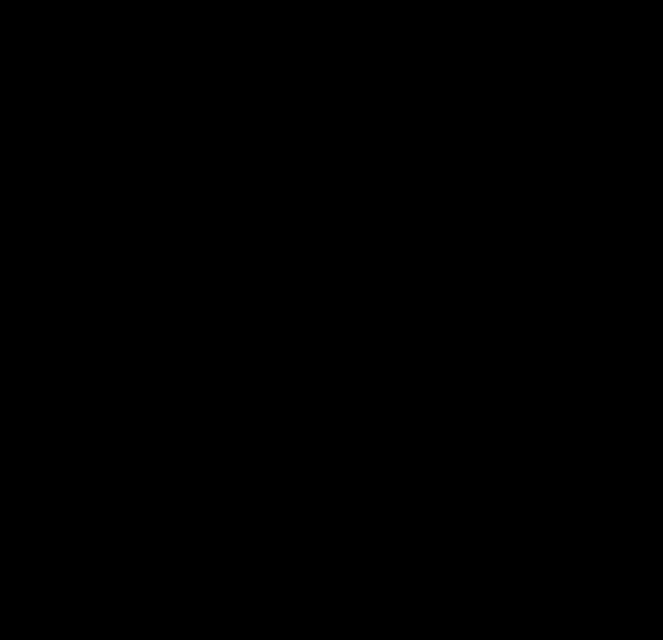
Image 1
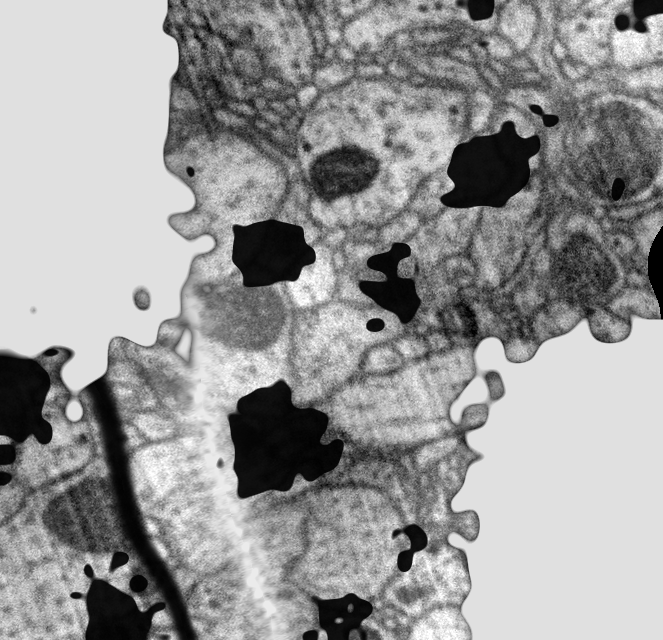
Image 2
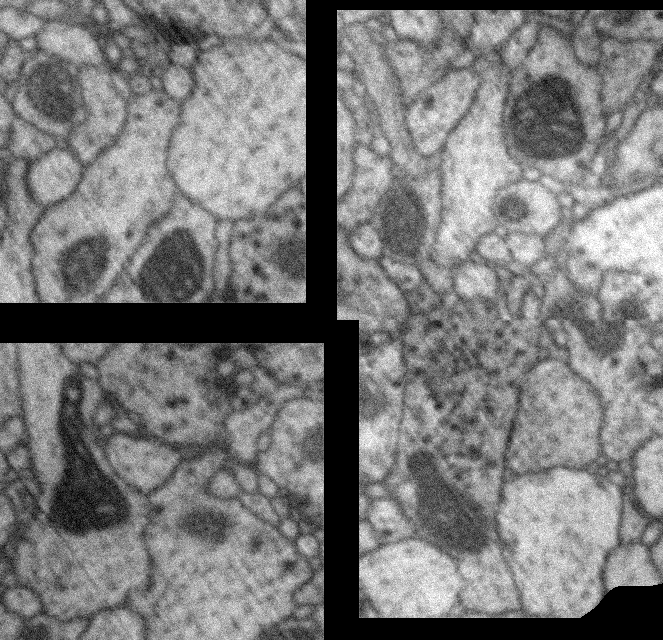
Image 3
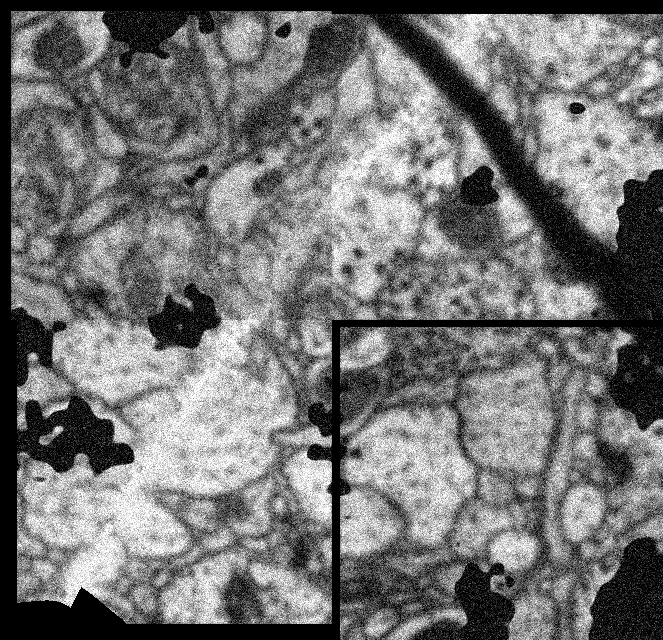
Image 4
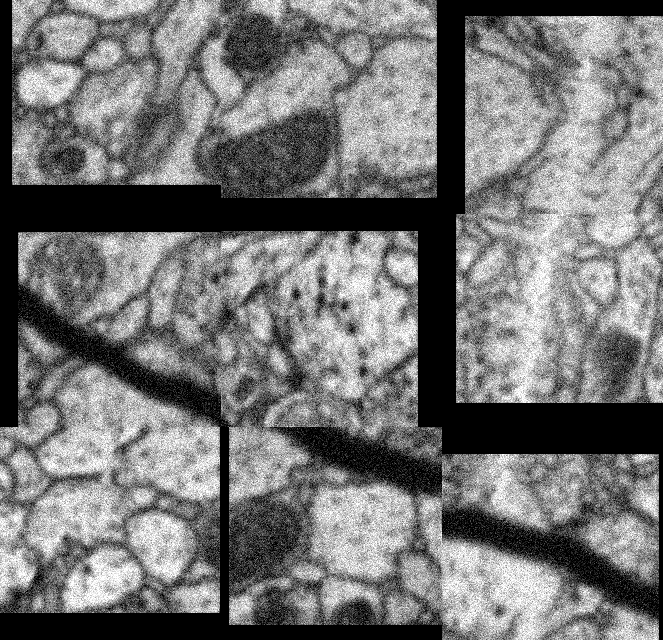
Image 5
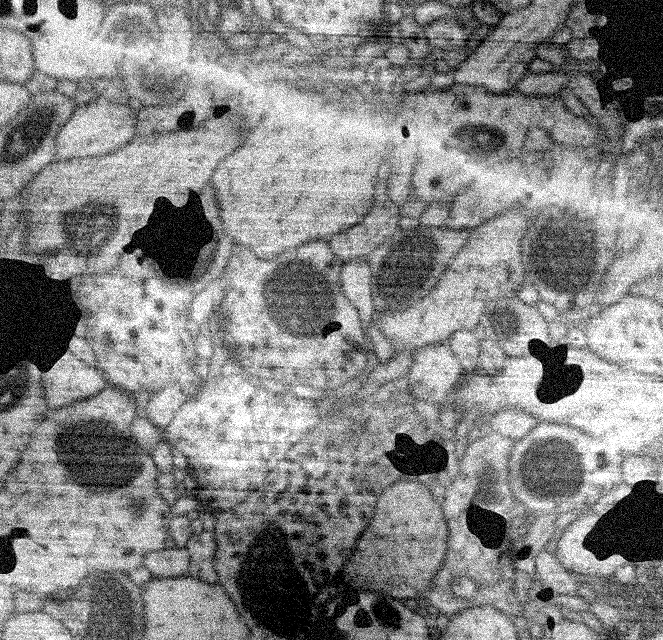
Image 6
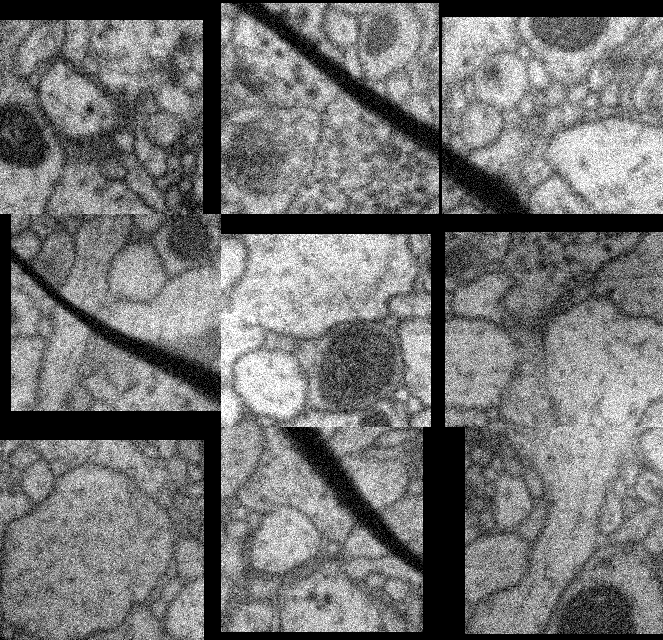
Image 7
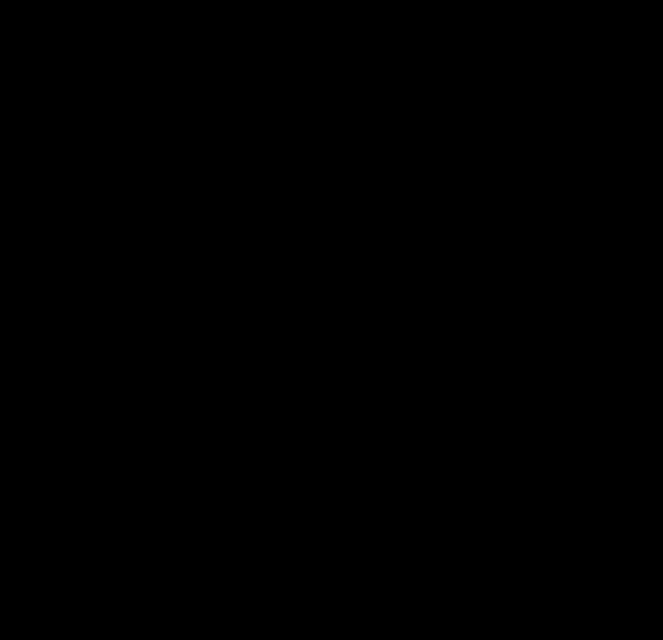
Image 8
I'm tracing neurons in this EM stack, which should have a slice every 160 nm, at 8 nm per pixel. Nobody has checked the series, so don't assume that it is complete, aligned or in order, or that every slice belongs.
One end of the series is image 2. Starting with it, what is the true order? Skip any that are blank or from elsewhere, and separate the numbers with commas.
2, 6, 3, 7, 5, 4

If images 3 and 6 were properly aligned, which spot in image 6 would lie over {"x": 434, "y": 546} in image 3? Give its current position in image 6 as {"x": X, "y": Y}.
{"x": 246, "y": 601}

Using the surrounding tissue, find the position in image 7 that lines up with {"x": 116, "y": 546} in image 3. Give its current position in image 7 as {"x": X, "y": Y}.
{"x": 4, "y": 184}

